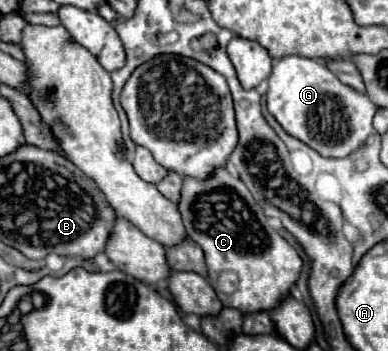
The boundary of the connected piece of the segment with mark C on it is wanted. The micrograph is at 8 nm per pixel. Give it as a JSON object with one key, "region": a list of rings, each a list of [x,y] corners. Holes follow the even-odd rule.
{"region":[[[217,167],[207,179],[183,177],[183,191],[177,207],[183,217],[187,237],[193,239],[203,249],[207,271],[209,271],[207,275],[209,283],[225,307],[235,307],[241,313],[269,311],[277,307],[285,295],[289,295],[289,289],[295,285],[301,273],[301,265],[303,265],[301,257],[269,225],[263,209],[259,207],[259,203],[255,203],[251,191],[247,191],[247,185],[239,177],[233,177],[225,167]],[[223,285],[235,285],[235,291],[223,293]]]}

